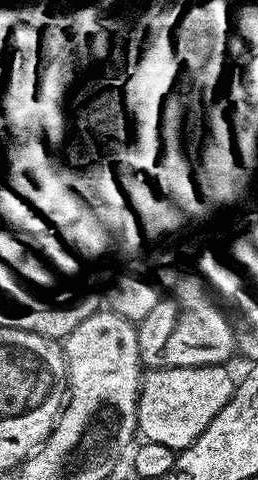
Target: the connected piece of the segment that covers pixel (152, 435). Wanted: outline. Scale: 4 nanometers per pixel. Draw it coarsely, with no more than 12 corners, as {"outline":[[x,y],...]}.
{"outline":[[221,364],[144,375],[137,432],[192,444],[235,393]]}

